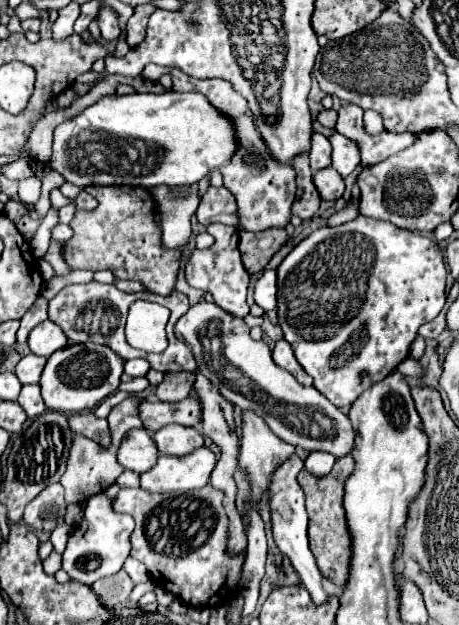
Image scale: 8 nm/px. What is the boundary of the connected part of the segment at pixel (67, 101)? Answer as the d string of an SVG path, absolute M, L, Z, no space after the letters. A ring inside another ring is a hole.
M68 88L68 90L64 90L58 98L56 98L56 102L58 102L58 110L66 110L74 100L78 100L80 96L76 96L76 92L74 92L74 88Z

